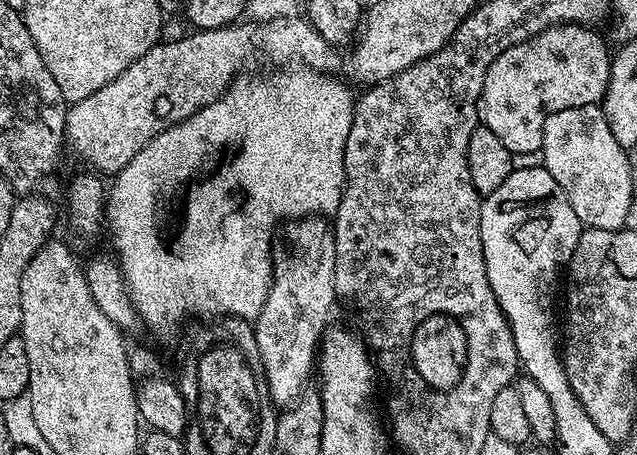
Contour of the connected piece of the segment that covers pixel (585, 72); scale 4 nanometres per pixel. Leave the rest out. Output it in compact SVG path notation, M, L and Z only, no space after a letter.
M554 24L552 28L535 34L530 40L503 50L503 54L499 54L499 58L491 62L483 78L483 90L477 103L477 118L484 128L499 137L499 142L503 142L503 146L507 146L514 157L521 158L528 152L540 153L543 126L551 114L567 110L571 106L600 105L605 99L611 48L605 45L604 38L597 32L600 31L583 24Z

